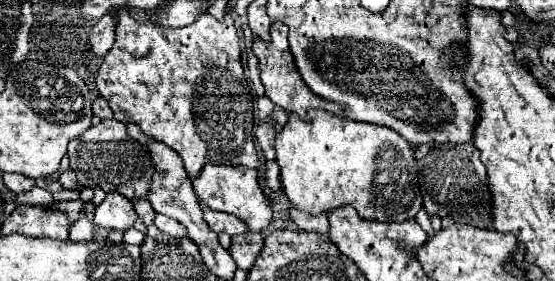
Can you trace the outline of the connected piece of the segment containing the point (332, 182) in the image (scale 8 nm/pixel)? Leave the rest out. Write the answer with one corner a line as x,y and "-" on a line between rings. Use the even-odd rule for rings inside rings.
323,109
309,111
309,117
311,121
303,121
299,115
291,113
287,125
277,133
275,139
277,165
281,169
281,187
293,207
309,215
317,215
329,213
331,209
337,209
341,205
353,205
359,217
381,223
401,223
417,215
417,211
423,207
417,179
417,161
413,157
413,147
399,133
389,127
343,119

